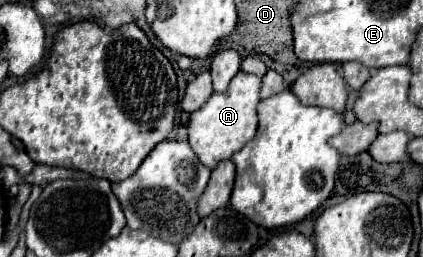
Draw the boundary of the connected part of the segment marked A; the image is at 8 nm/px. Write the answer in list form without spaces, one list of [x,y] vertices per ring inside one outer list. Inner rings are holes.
[[[236,74],[236,78],[230,82],[228,92],[224,94],[212,94],[212,98],[204,104],[204,108],[196,110],[196,114],[190,114],[188,122],[188,142],[198,156],[198,160],[214,170],[222,160],[228,160],[234,152],[238,152],[244,144],[248,144],[258,130],[258,114],[256,108],[260,104],[260,88],[262,80],[252,74]]]

